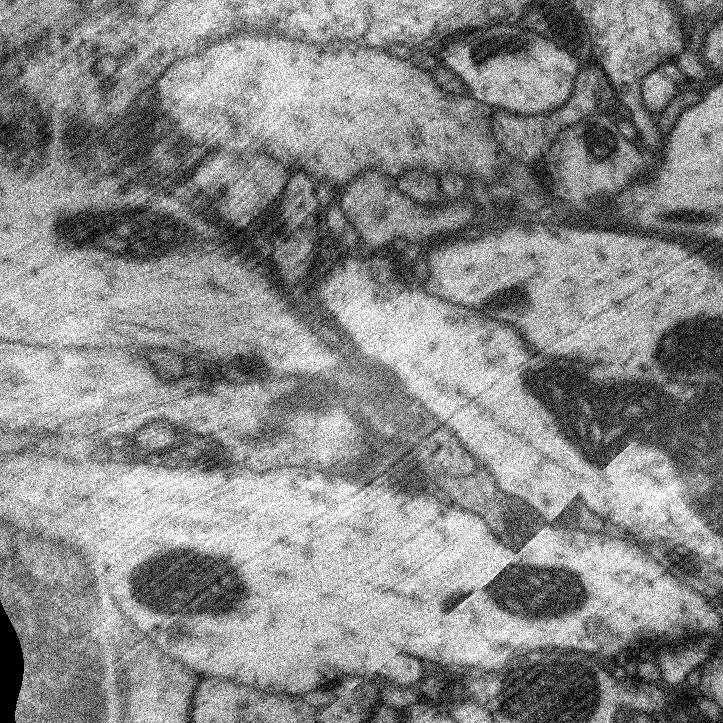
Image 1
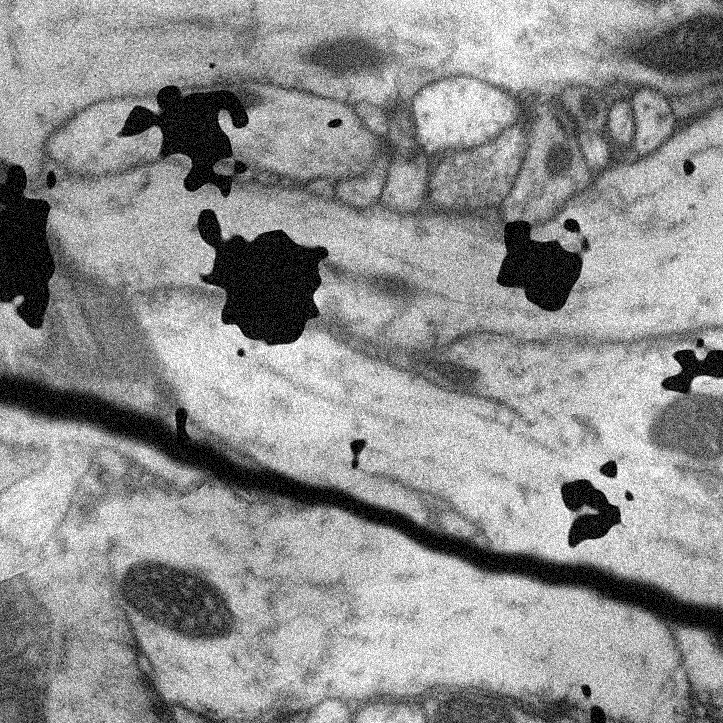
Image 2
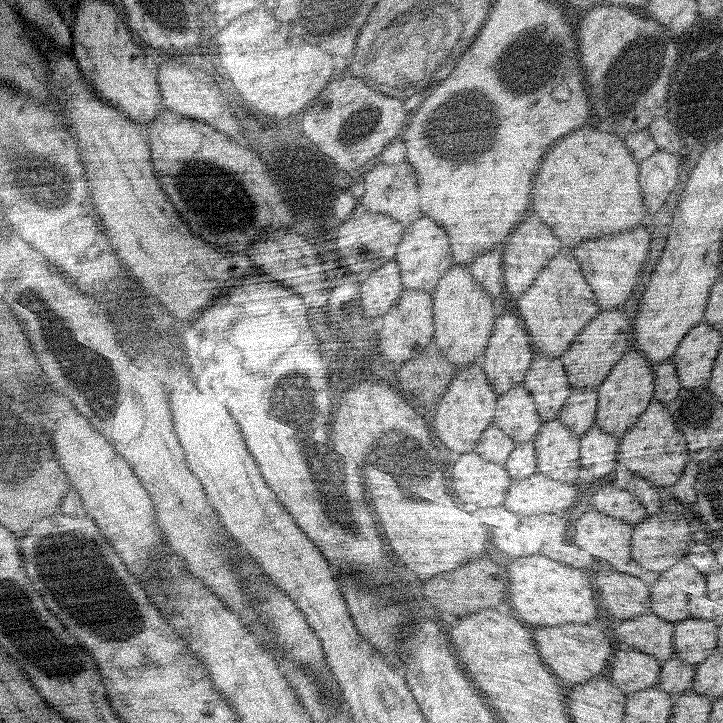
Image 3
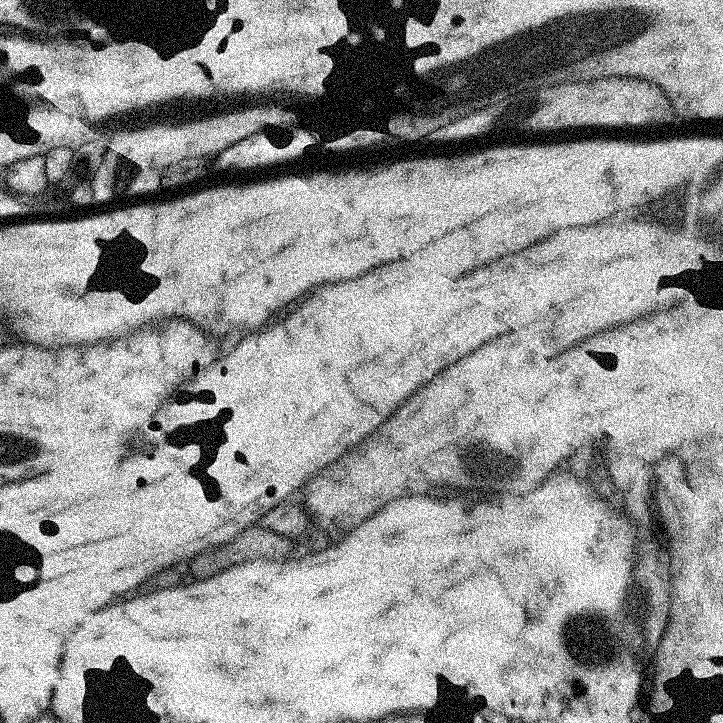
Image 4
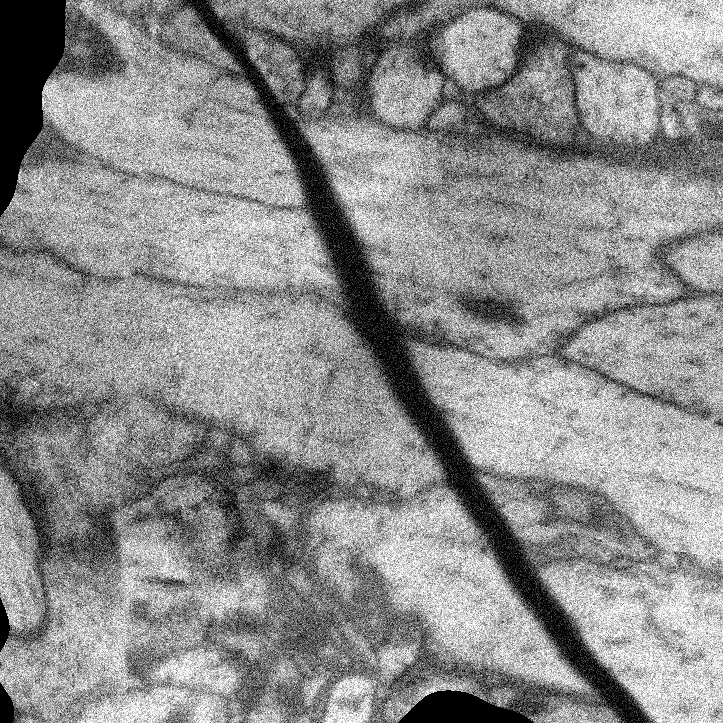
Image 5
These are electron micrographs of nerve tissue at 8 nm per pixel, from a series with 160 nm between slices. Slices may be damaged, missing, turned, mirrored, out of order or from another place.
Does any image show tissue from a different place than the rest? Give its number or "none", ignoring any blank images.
3

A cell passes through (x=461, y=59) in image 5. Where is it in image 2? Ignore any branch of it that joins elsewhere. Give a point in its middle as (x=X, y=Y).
(x=452, y=113)

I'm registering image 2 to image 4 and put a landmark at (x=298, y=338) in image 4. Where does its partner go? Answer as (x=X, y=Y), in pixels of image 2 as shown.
(x=365, y=397)

